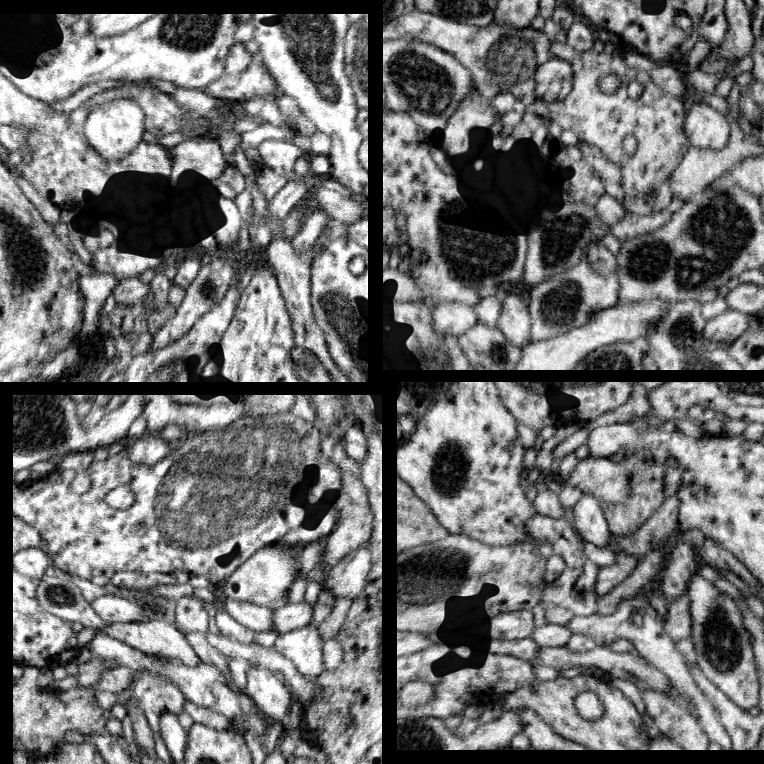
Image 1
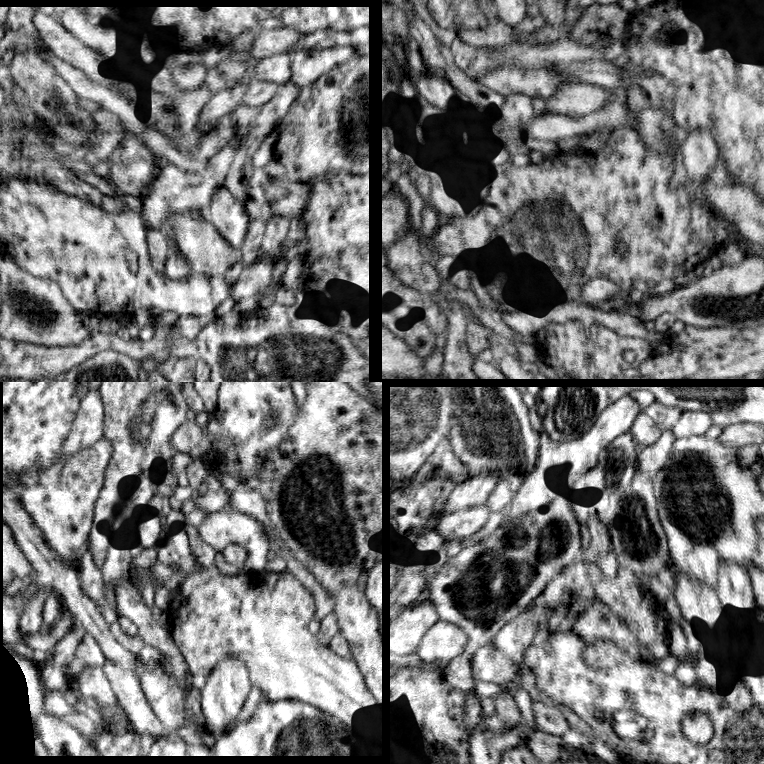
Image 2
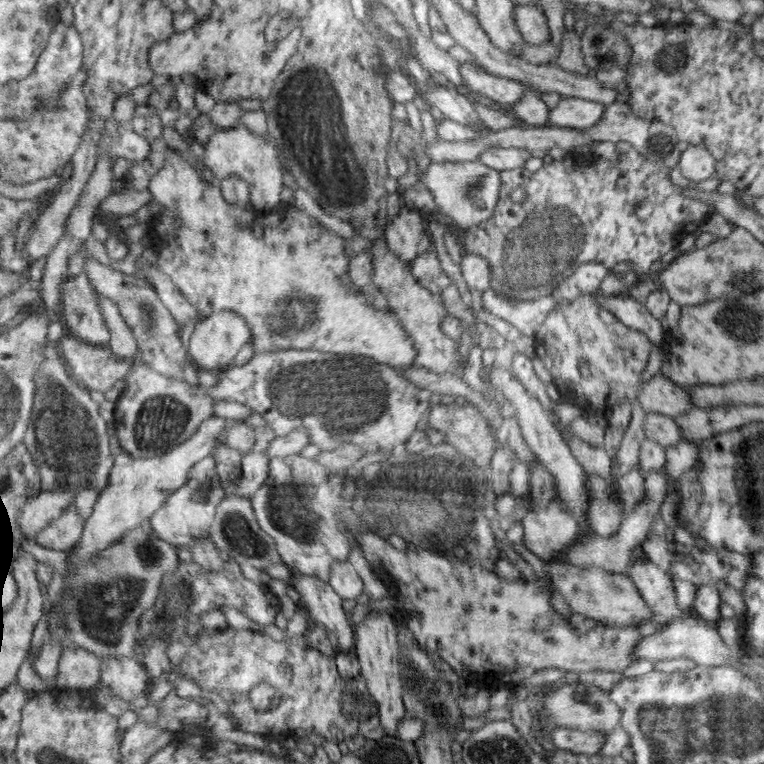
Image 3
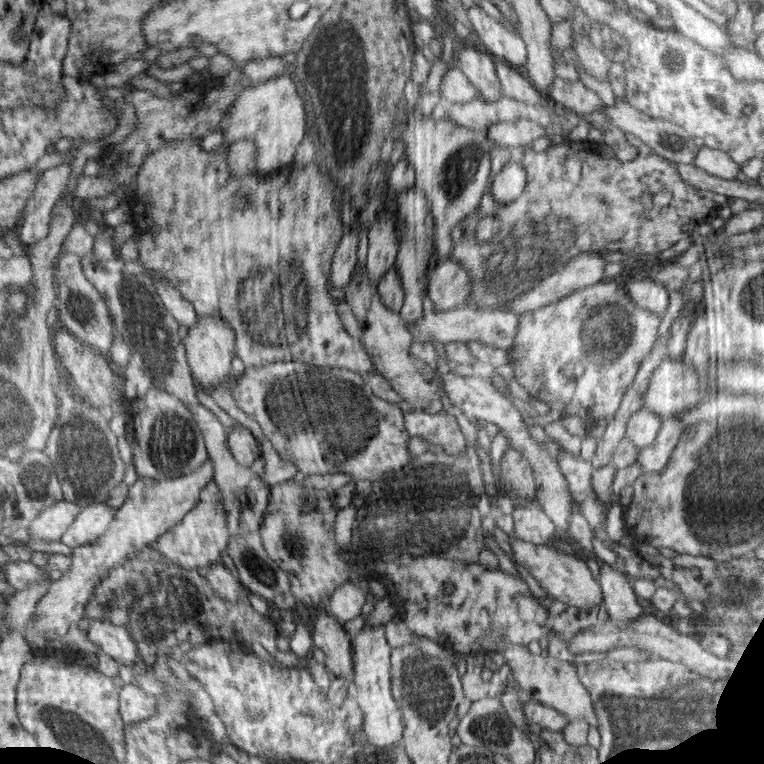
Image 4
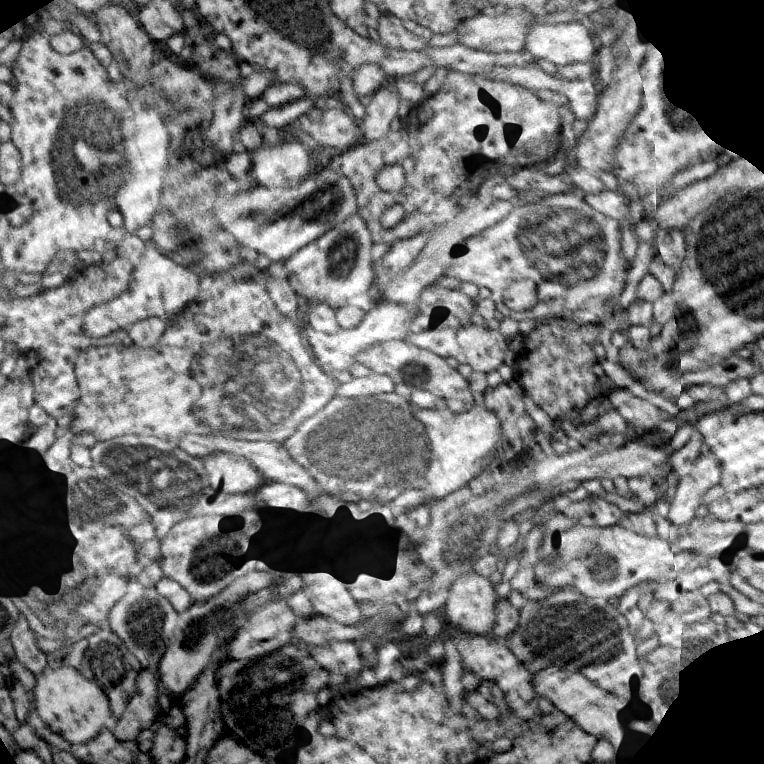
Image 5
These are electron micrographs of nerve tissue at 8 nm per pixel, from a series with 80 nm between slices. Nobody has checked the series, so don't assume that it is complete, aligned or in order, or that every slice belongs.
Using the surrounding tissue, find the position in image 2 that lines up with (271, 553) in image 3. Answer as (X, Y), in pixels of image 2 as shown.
(663, 553)

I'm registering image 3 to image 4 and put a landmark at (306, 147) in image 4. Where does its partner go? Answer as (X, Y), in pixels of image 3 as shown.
(293, 188)

